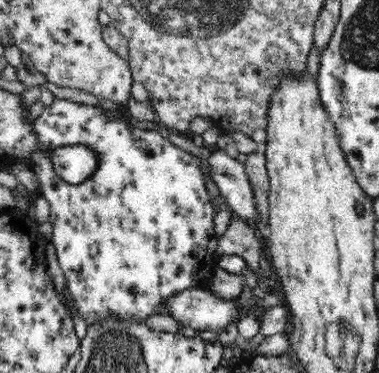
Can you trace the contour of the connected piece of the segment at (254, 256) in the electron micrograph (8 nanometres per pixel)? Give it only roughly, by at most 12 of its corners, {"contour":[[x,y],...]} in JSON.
{"contour":[[236,214],[218,236],[214,263],[239,255],[254,272],[266,257],[264,241]]}

